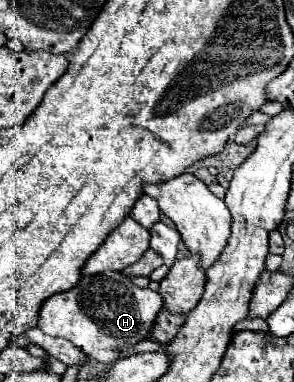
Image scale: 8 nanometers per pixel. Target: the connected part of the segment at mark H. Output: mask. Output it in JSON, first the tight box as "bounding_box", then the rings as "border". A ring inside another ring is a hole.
{"bounding_box":[37,272,163,366],"border":[[[101,272],[97,276],[85,276],[75,288],[57,292],[45,300],[39,312],[37,328],[49,336],[61,336],[71,340],[87,356],[111,366],[119,360],[121,346],[133,346],[145,338],[157,312],[163,306],[163,298],[151,288],[137,288],[121,272]]]}

